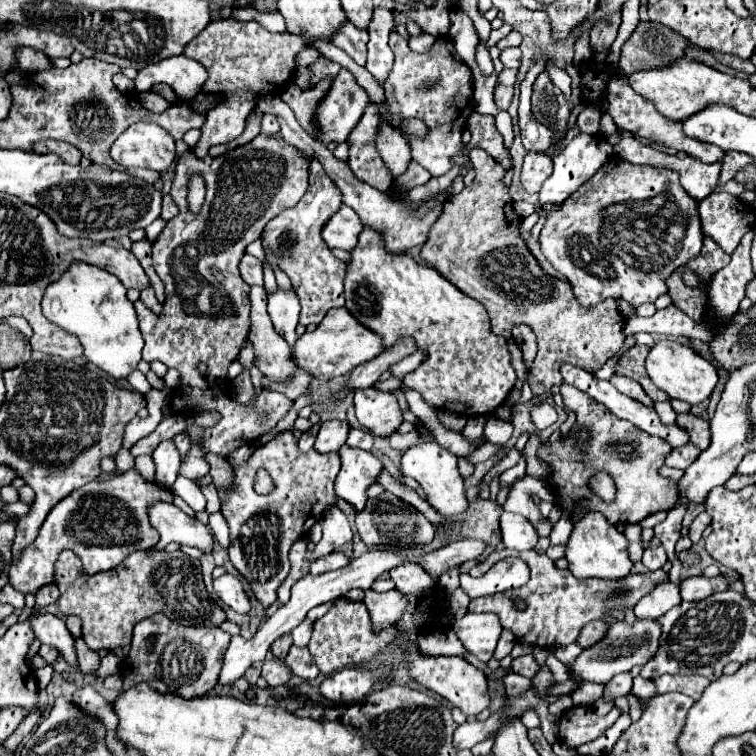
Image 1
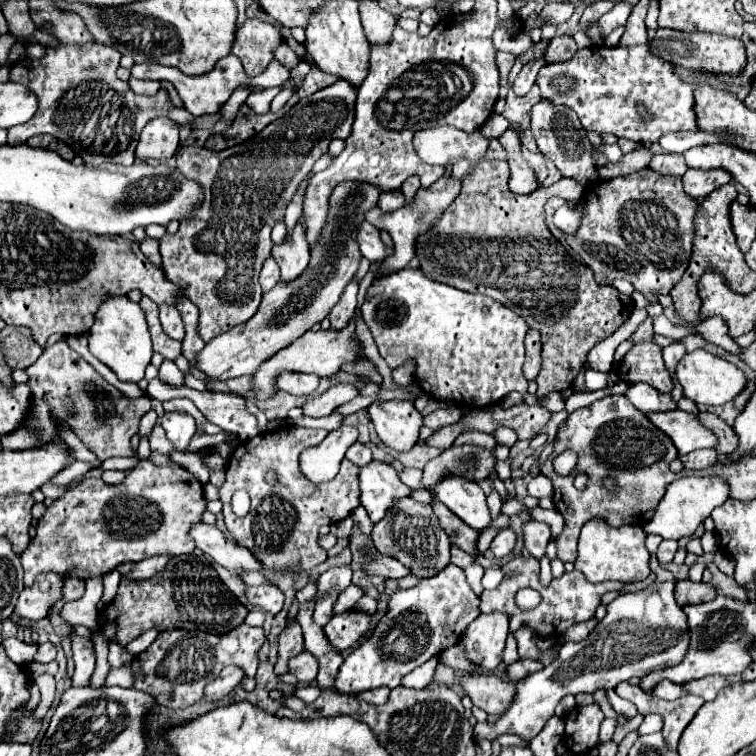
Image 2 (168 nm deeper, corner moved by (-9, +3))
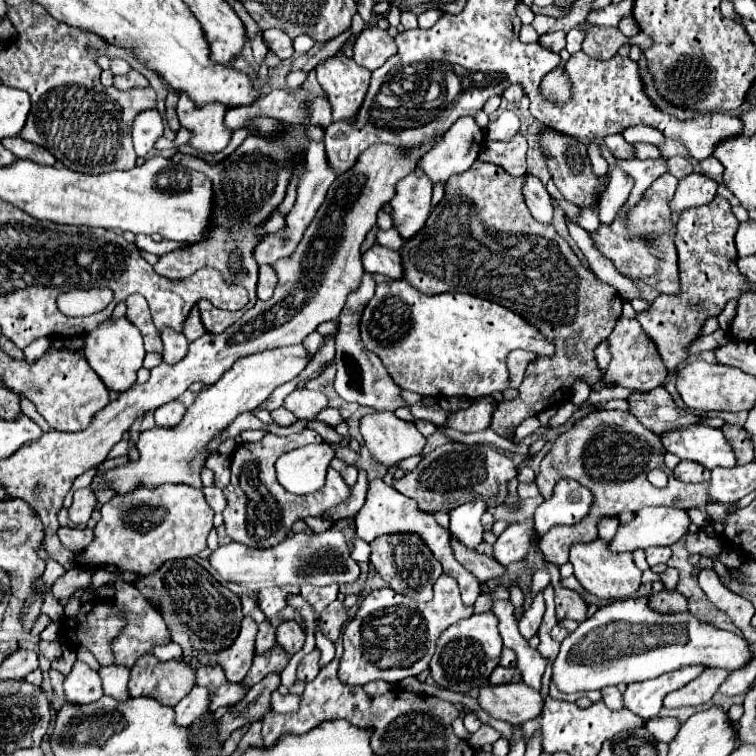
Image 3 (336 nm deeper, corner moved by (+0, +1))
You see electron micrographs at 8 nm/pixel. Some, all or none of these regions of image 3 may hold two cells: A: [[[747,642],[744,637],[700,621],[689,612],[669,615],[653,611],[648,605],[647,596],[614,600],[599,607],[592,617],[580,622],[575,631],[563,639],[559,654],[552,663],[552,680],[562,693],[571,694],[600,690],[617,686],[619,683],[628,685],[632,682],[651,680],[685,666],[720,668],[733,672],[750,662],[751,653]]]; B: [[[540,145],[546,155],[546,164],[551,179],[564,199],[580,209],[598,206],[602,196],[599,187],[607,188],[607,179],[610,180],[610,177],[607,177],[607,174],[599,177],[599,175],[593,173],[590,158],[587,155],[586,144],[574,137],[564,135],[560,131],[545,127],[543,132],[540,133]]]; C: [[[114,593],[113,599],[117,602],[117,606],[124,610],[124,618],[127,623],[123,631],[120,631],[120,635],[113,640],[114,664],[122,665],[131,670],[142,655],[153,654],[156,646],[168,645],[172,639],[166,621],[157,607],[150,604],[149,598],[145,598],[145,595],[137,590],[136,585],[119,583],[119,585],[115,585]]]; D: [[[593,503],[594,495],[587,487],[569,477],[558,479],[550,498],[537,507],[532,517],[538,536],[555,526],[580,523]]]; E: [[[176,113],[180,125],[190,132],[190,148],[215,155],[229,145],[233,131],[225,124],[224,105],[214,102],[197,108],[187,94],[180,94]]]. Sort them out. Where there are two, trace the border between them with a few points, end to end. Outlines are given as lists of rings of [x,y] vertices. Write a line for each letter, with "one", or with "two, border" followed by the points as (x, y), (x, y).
A: one
B: one
C: one
D: one
E: one

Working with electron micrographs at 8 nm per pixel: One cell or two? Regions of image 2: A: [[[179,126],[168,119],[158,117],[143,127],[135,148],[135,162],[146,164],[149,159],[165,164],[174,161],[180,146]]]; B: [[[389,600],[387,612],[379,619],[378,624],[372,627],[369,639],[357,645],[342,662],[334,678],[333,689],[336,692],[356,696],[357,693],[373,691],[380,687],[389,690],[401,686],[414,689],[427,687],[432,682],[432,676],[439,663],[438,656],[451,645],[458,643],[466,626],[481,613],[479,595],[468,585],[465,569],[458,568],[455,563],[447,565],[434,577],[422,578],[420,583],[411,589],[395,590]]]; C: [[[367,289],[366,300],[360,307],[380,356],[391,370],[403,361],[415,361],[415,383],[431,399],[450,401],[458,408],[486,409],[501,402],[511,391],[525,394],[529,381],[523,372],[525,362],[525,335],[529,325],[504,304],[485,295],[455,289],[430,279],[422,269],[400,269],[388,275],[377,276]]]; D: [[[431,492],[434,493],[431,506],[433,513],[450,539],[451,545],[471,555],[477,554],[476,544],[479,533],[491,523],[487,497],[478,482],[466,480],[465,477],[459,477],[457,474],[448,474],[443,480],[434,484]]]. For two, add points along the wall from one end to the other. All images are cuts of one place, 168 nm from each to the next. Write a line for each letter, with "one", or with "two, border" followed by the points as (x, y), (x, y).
A: one
B: two, border (437, 657), (430, 658), (425, 663), (414, 668), (402, 680), (402, 685)
C: one
D: two, border (434, 496), (457, 516), (479, 532)

